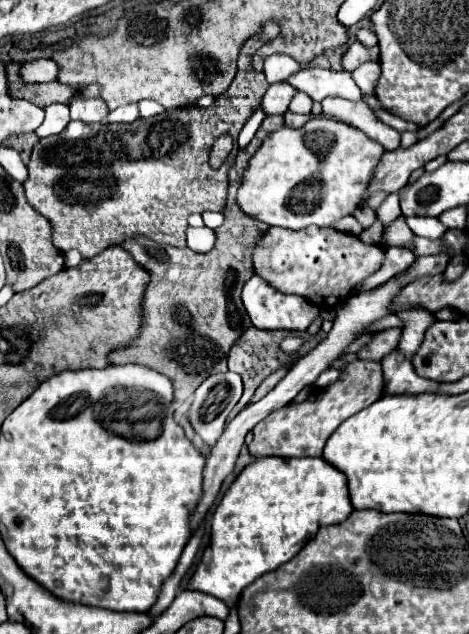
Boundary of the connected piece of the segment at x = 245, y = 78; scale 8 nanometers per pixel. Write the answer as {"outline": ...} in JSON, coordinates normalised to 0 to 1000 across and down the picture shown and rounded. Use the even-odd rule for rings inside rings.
{"outline":[[[569,36],[557,52],[539,55],[510,84],[505,118],[484,140],[484,147],[467,150],[463,159],[441,169],[407,169],[407,172],[360,172],[352,178],[326,181],[318,188],[292,188],[284,194],[177,194],[151,191],[130,210],[83,219],[70,232],[62,251],[62,279],[49,289],[58,317],[79,330],[92,342],[104,345],[113,358],[113,386],[126,396],[164,393],[181,409],[211,402],[228,390],[254,386],[279,374],[305,371],[335,383],[394,390],[394,361],[399,342],[407,336],[437,333],[475,333],[484,317],[484,273],[497,260],[497,248],[475,257],[471,267],[450,267],[446,241],[454,222],[471,213],[493,213],[505,222],[514,200],[527,188],[552,172],[557,156],[574,137],[561,115],[548,115],[535,103],[539,84],[565,71],[569,65],[595,55],[591,36]]]}

